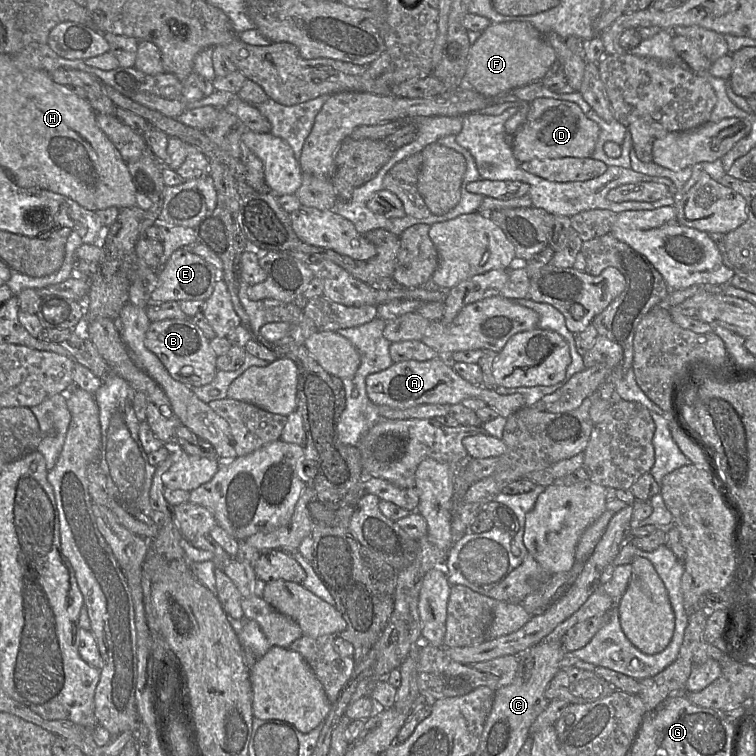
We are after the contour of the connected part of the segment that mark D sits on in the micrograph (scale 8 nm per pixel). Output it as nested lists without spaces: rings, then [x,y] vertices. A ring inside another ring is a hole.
[[[540,97],[529,105],[526,122],[511,137],[513,155],[520,163],[533,159],[591,157],[600,133],[597,123],[590,120],[574,102]]]

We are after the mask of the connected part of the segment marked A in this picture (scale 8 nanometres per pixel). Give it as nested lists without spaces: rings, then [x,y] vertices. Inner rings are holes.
[[[443,358],[427,361],[407,360],[393,363],[389,368],[372,373],[366,377],[366,389],[369,399],[376,405],[386,405],[396,409],[407,409],[422,404],[455,405],[468,398],[477,398],[507,418],[525,407],[521,394],[501,395],[484,385],[473,385],[459,376]]]

